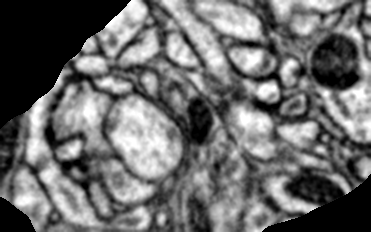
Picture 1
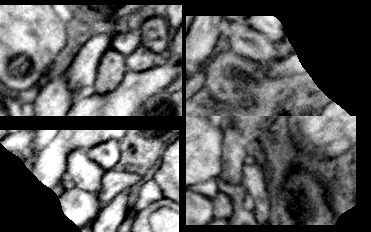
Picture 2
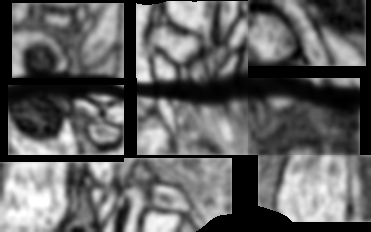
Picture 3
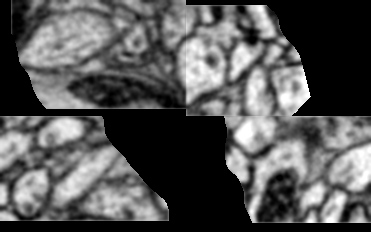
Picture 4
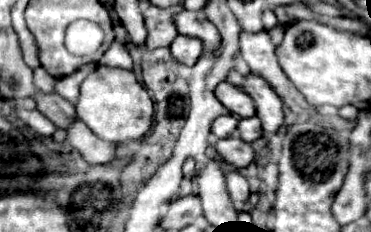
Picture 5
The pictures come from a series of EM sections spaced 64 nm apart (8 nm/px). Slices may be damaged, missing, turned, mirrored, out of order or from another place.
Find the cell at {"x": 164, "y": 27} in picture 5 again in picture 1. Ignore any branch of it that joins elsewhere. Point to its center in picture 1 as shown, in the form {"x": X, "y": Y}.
{"x": 150, "y": 82}

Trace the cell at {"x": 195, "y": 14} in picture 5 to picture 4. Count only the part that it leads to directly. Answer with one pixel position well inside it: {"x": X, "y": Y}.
{"x": 258, "y": 104}

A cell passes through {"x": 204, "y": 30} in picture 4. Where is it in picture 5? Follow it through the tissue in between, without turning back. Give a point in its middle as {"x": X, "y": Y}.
{"x": 47, "y": 15}

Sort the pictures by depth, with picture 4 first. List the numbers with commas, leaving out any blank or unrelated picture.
4, 1, 3, 2, 5

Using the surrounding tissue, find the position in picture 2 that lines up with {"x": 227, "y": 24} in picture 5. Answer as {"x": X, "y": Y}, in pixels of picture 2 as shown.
{"x": 58, "y": 145}

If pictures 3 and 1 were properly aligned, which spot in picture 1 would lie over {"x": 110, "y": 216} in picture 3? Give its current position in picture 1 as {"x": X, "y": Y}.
{"x": 334, "y": 176}

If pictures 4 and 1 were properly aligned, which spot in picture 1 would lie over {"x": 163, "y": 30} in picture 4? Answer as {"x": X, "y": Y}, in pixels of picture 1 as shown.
{"x": 124, "y": 198}

